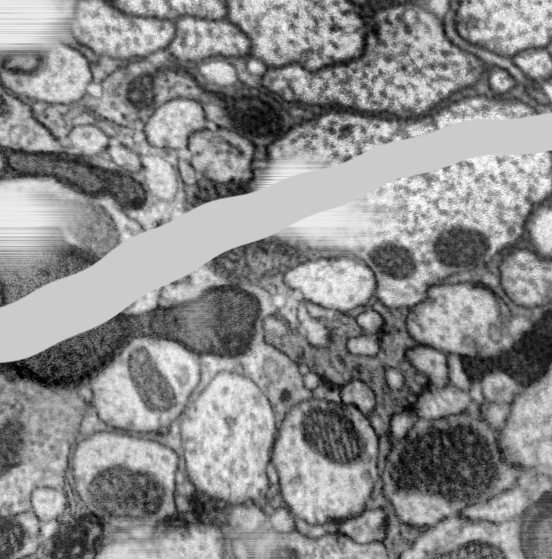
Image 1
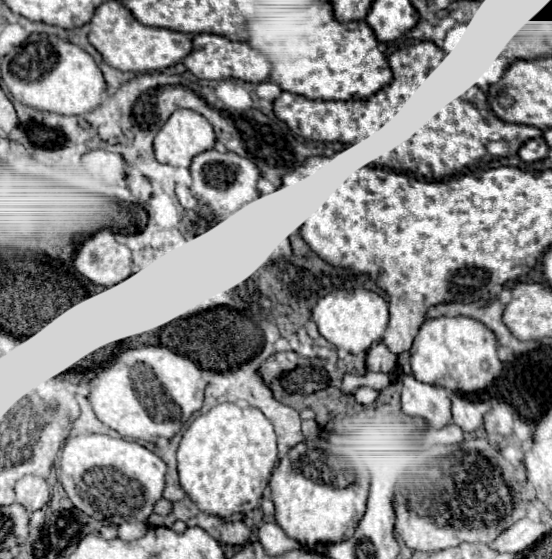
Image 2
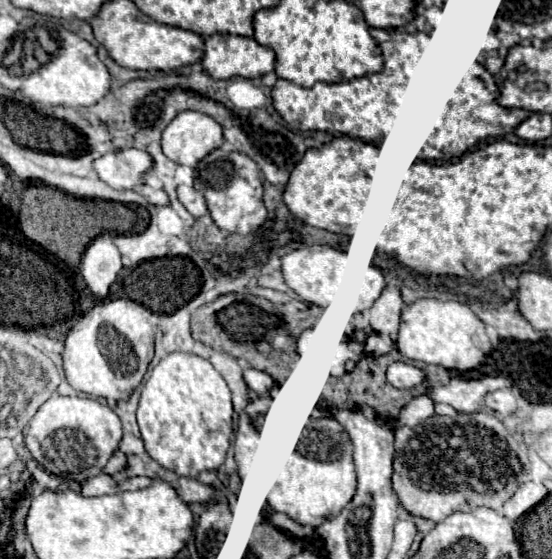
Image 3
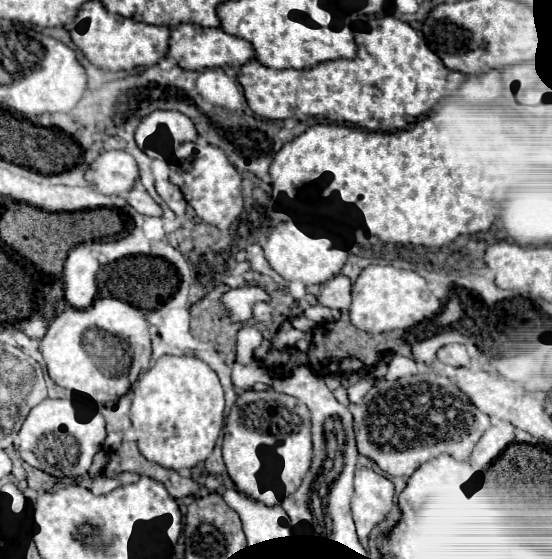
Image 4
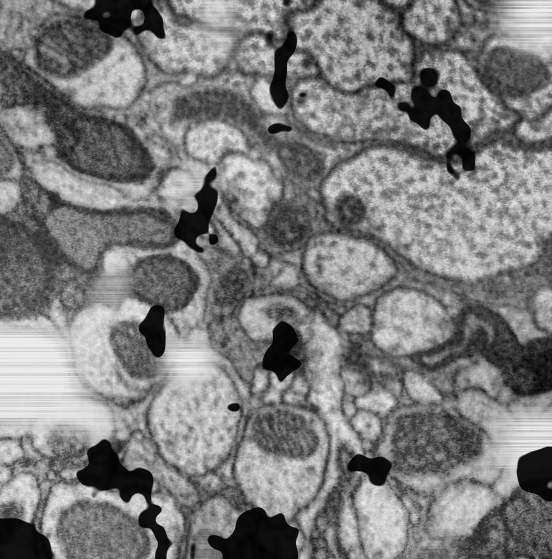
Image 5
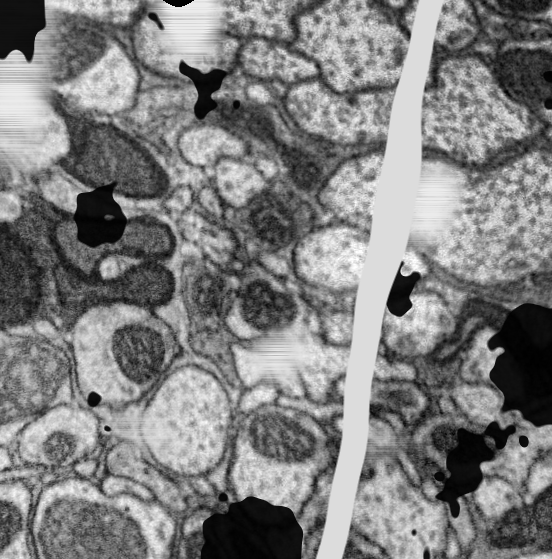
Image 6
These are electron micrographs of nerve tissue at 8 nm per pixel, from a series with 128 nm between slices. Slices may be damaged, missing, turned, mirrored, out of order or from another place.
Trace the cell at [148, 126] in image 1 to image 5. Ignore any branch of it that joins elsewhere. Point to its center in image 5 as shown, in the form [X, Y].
[208, 141]

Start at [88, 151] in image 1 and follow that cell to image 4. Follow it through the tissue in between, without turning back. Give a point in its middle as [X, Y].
[115, 173]

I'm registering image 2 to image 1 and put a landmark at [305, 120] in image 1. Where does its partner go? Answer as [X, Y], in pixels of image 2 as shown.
[310, 152]

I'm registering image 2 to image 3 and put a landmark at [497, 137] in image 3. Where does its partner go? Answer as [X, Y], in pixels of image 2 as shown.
[501, 158]

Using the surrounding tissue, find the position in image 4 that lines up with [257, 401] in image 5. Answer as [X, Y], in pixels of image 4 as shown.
[237, 389]

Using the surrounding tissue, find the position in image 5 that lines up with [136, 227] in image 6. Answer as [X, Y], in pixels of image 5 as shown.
[144, 222]

